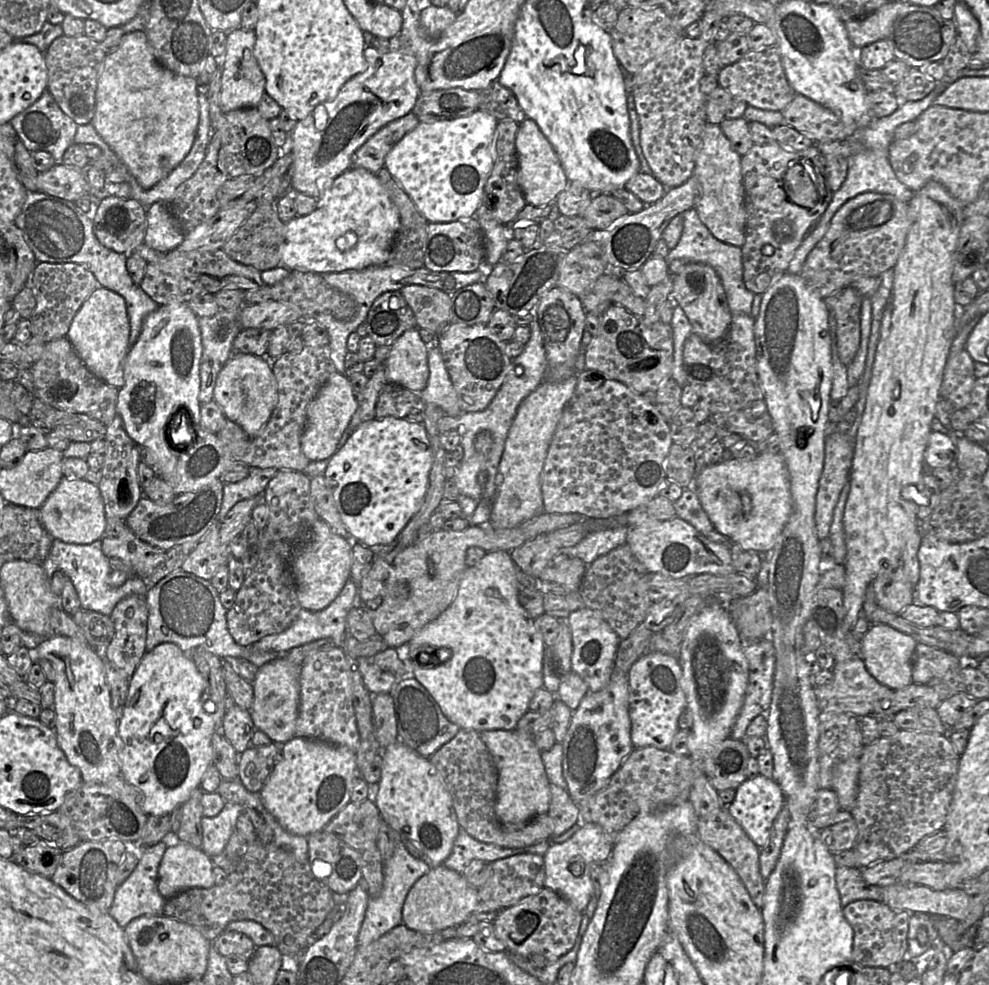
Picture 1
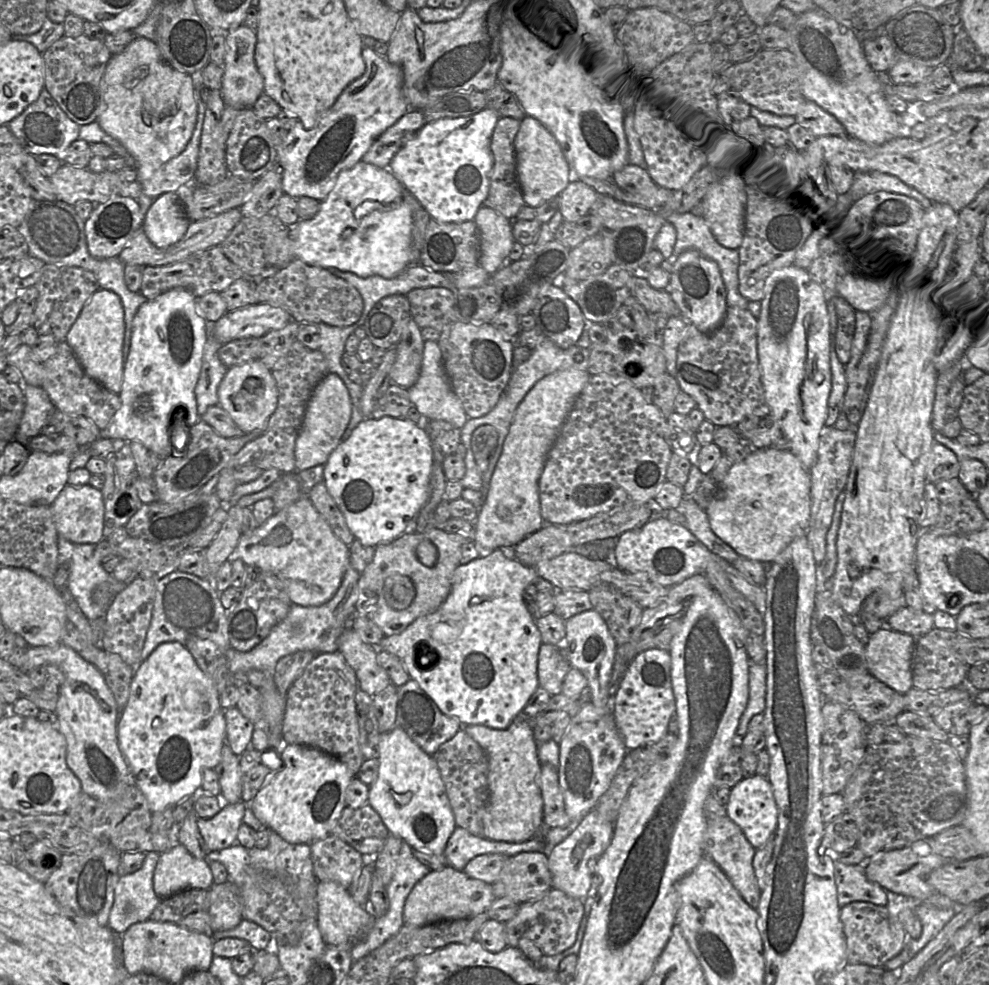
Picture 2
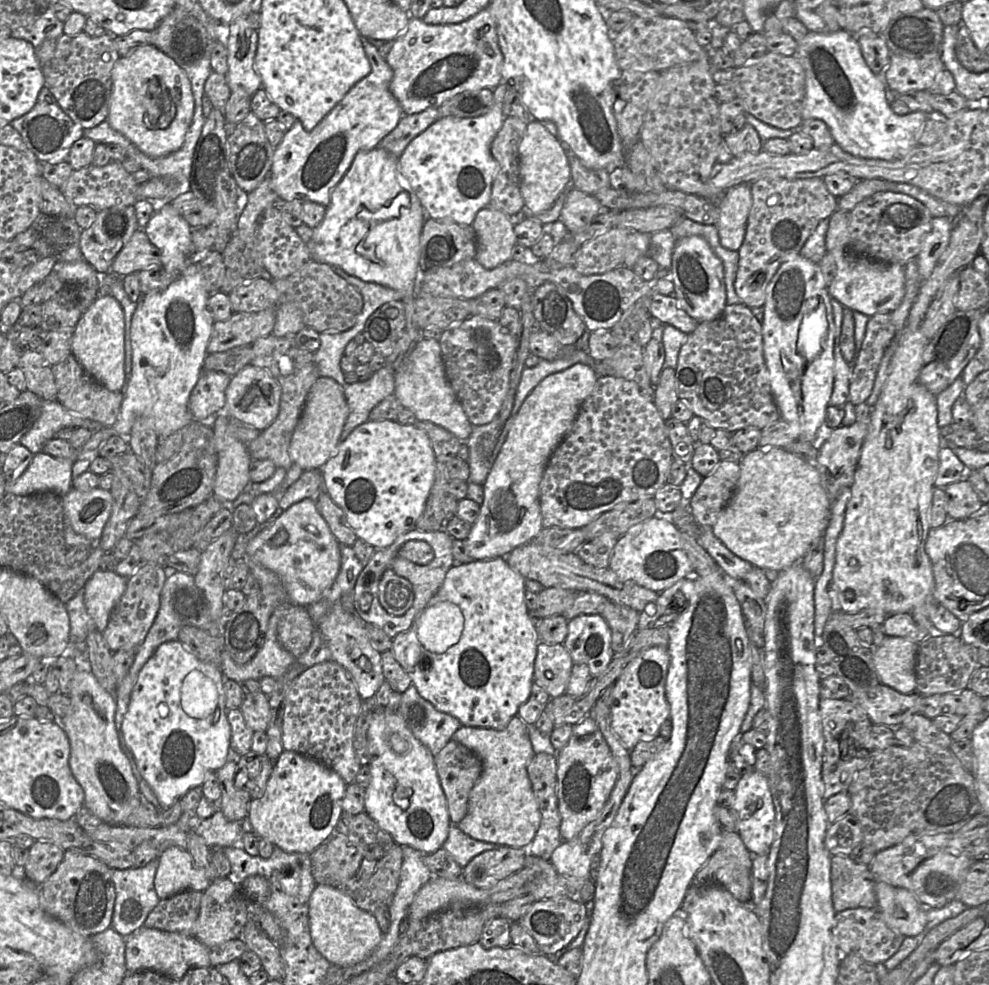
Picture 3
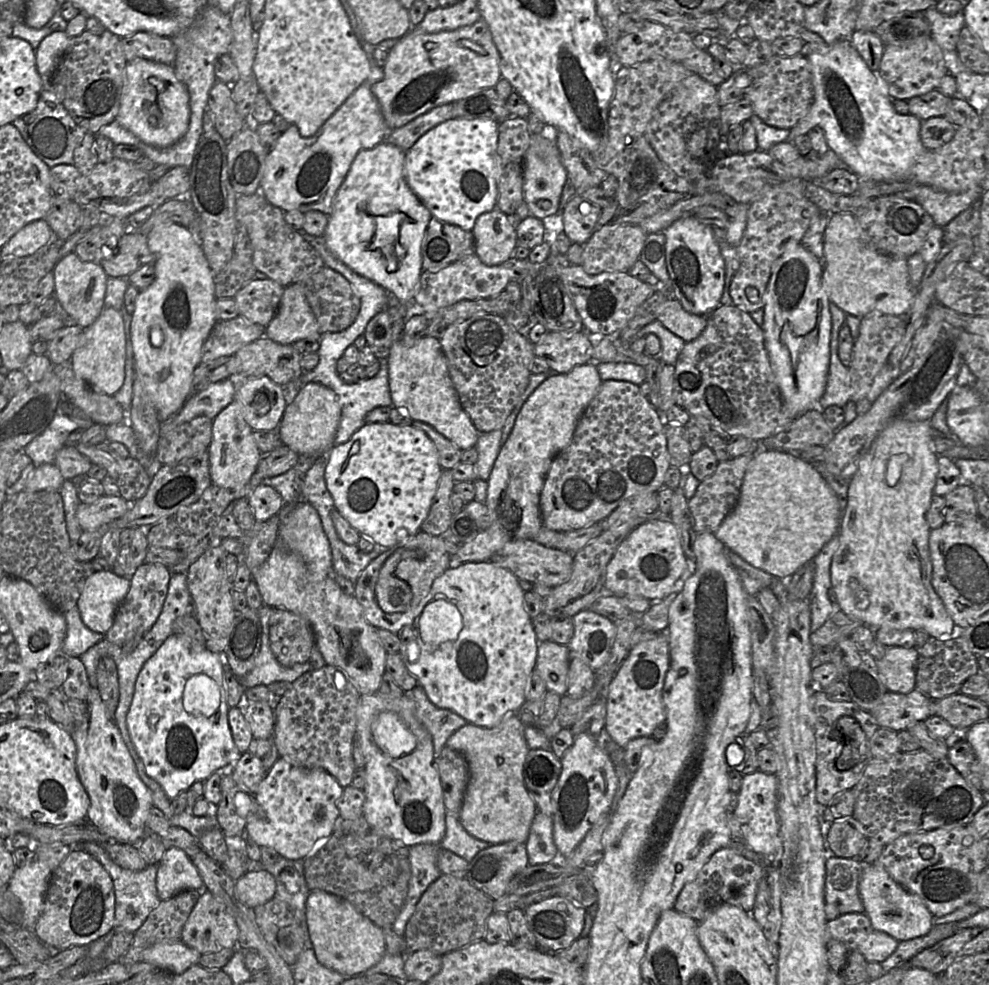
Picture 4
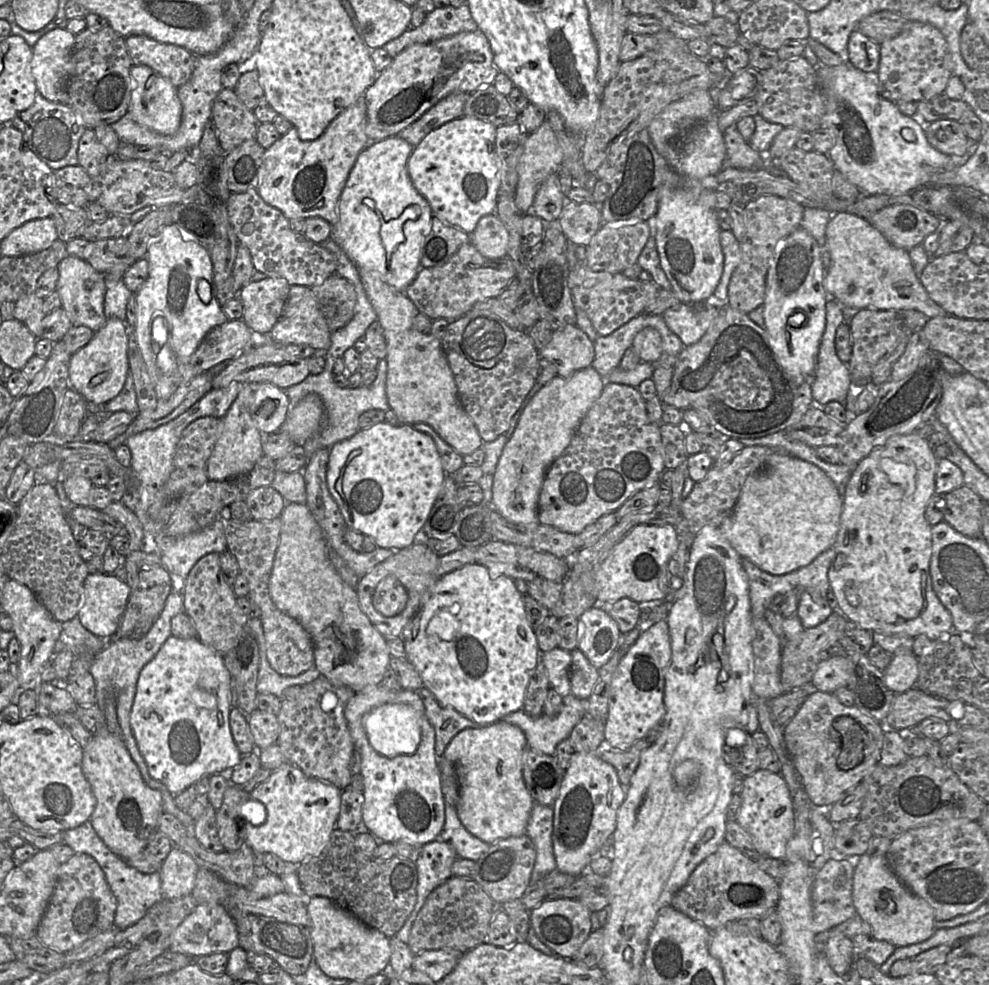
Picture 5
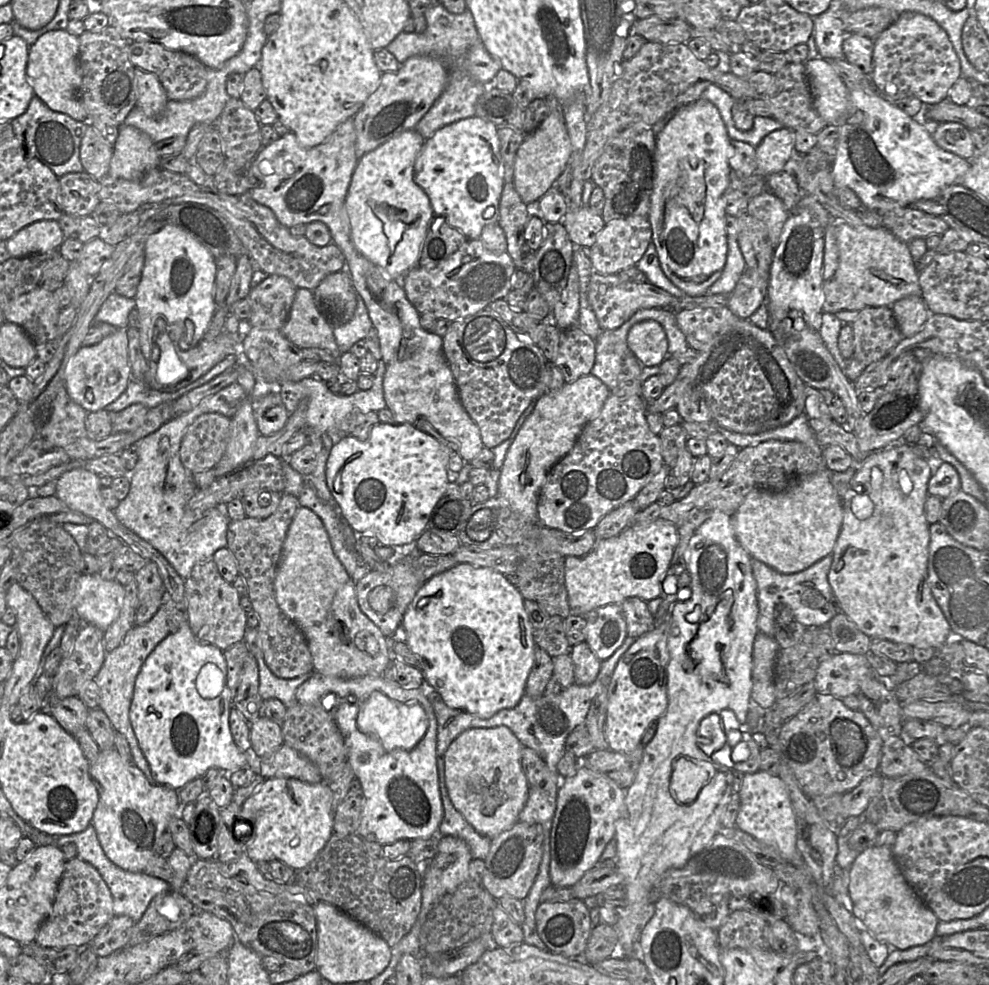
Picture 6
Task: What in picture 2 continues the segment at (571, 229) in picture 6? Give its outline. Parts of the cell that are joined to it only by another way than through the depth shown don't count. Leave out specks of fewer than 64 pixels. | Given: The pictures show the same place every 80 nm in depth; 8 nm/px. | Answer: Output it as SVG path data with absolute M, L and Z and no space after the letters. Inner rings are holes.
M571 181L558 196L558 210L564 221L574 222L588 215L597 199L597 192L590 186Z

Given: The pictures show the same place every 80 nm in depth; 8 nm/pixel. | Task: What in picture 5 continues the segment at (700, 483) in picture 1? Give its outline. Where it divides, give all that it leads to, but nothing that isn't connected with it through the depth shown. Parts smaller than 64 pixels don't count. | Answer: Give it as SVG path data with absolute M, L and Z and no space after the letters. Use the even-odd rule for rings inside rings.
M773 453L768 457L766 466L761 471L750 475L746 479L733 511L722 522L719 528L723 536L742 558L750 560L765 572L773 575L783 575L807 566L819 554L833 547L840 529L840 516L843 510L843 500L844 499L840 496L836 485L823 470L807 461L798 459L789 454Z

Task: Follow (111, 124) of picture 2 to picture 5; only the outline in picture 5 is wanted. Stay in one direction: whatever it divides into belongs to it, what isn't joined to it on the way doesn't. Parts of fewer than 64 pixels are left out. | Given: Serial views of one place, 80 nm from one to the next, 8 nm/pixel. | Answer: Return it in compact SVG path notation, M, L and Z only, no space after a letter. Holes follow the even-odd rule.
M132 65L131 99L128 114L141 126L163 135L174 134L181 123L182 105L177 94L177 88L171 81L147 65Z

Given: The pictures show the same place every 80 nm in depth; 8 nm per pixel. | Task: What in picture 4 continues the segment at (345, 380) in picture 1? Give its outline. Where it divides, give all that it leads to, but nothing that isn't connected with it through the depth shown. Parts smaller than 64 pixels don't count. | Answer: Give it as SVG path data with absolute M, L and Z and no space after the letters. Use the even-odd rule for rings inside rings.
M310 382L303 386L295 400L286 406L279 425L282 442L298 455L326 455L334 445L341 419L337 394L329 387Z

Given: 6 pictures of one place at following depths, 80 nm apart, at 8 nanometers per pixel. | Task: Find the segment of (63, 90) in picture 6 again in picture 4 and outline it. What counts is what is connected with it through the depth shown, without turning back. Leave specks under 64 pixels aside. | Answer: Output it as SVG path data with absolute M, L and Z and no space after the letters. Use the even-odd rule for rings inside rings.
M65 31L53 32L46 36L35 50L36 67L43 80L44 87L45 82L50 80L56 70L69 41L70 37Z

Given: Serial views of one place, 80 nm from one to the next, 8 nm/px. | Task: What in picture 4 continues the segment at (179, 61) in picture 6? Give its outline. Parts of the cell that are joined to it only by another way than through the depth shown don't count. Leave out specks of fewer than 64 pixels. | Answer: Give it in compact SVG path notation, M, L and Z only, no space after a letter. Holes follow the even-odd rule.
M139 31L121 37L121 41L127 62L143 58L174 67L176 46L170 37Z

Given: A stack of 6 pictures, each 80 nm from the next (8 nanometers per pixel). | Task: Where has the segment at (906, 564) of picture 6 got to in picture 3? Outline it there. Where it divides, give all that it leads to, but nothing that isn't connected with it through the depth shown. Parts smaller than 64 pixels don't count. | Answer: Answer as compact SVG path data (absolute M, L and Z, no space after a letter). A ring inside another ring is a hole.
M905 326L902 331L898 331L893 340L897 340L897 348L892 356L889 366L889 375L883 387L878 401L871 410L869 416L869 429L865 438L858 466L854 475L854 481L851 486L851 498L848 501L845 513L843 529L836 543L835 565L833 569L833 589L837 592L837 597L841 606L841 610L845 613L856 614L867 608L880 609L887 615L910 613L917 605L925 605L929 620L934 626L934 632L943 633L943 635L958 634L961 629L962 622L959 621L946 608L935 601L933 597L934 578L932 572L931 561L925 551L925 543L928 537L930 527L930 510L932 505L933 490L935 488L935 480L939 470L939 453L940 453L940 427L938 425L938 407L937 396L932 394L918 381L919 374L924 366L924 352L929 344L929 339L918 330L908 330ZM850 589L854 592L854 599L847 601L844 591Z

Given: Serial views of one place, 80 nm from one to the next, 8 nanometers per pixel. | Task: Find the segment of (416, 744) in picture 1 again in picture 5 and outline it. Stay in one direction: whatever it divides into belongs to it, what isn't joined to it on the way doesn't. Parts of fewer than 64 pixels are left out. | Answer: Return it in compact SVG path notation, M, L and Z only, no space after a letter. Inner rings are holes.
M425 687L419 689L418 693L424 705L426 717L435 731L435 758L439 767L445 749L460 731L484 725L479 725L451 707L441 705Z

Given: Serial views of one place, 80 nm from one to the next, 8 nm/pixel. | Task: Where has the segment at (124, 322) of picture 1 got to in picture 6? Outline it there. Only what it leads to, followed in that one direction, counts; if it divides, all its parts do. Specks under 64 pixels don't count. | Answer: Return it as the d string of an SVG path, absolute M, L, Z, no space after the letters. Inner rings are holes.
M124 328L104 337L98 344L92 346L81 346L71 357L66 365L64 381L69 397L87 412L104 410L107 405L114 402L126 389L132 377L131 366L128 355L128 337Z

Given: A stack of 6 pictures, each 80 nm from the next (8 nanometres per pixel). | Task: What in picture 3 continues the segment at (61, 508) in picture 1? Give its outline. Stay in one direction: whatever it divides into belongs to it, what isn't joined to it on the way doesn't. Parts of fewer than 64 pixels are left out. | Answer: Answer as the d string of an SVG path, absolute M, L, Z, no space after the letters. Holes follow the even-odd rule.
M71 488L62 503L64 518L73 530L90 541L99 541L112 512L111 493L101 488L86 492Z

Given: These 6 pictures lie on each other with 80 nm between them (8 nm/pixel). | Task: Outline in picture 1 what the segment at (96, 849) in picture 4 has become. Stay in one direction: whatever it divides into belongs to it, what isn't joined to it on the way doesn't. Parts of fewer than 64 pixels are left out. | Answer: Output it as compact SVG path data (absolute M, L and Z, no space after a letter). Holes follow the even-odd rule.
M164 841L141 849L136 847L136 851L139 853L139 862L131 875L117 887L114 901L109 910L110 915L120 927L125 928L132 920L140 916L161 916L163 914L166 899L158 890L158 869L167 848Z

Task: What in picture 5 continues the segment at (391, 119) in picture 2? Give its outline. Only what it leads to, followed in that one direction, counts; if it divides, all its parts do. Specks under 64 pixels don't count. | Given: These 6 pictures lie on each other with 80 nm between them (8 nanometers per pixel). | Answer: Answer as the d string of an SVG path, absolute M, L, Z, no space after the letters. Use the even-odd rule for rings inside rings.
M362 97L340 113L324 133L313 141L302 141L296 128L292 127L272 146L265 149L262 158L261 181L257 188L258 194L267 204L280 210L287 219L321 217L333 226L338 220L338 203L349 173L359 153L370 143L365 132L366 123L366 103Z

